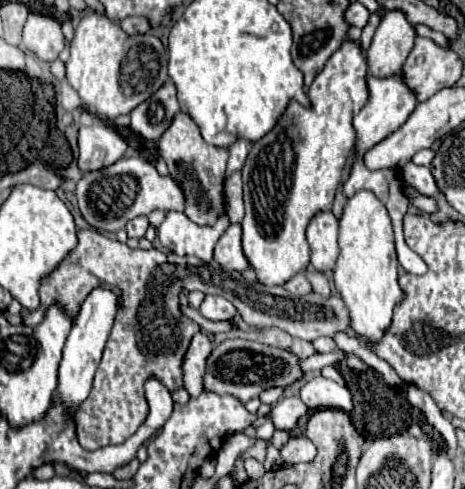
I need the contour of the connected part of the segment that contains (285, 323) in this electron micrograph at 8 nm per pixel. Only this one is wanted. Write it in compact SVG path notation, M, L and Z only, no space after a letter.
M78 230L78 246L44 280L40 288L42 304L24 318L24 324L36 326L42 322L50 302L62 302L62 306L66 306L66 314L70 314L70 320L74 322L86 294L98 286L110 286L110 290L116 286L120 304L90 398L74 414L76 436L84 450L120 444L134 434L148 414L148 402L144 398L146 378L158 378L170 392L182 388L182 358L186 356L190 338L198 332L198 324L188 322L188 316L180 310L178 294L182 290L200 290L228 298L238 308L244 322L256 328L274 326L294 338L310 342L318 336L334 336L338 330L356 336L348 326L348 312L338 294L324 300L312 292L304 298L302 308L302 298L292 298L286 288L246 282L240 272L226 272L214 260L204 264L194 256L180 258L172 252L160 252L156 248L132 250L96 230Z

